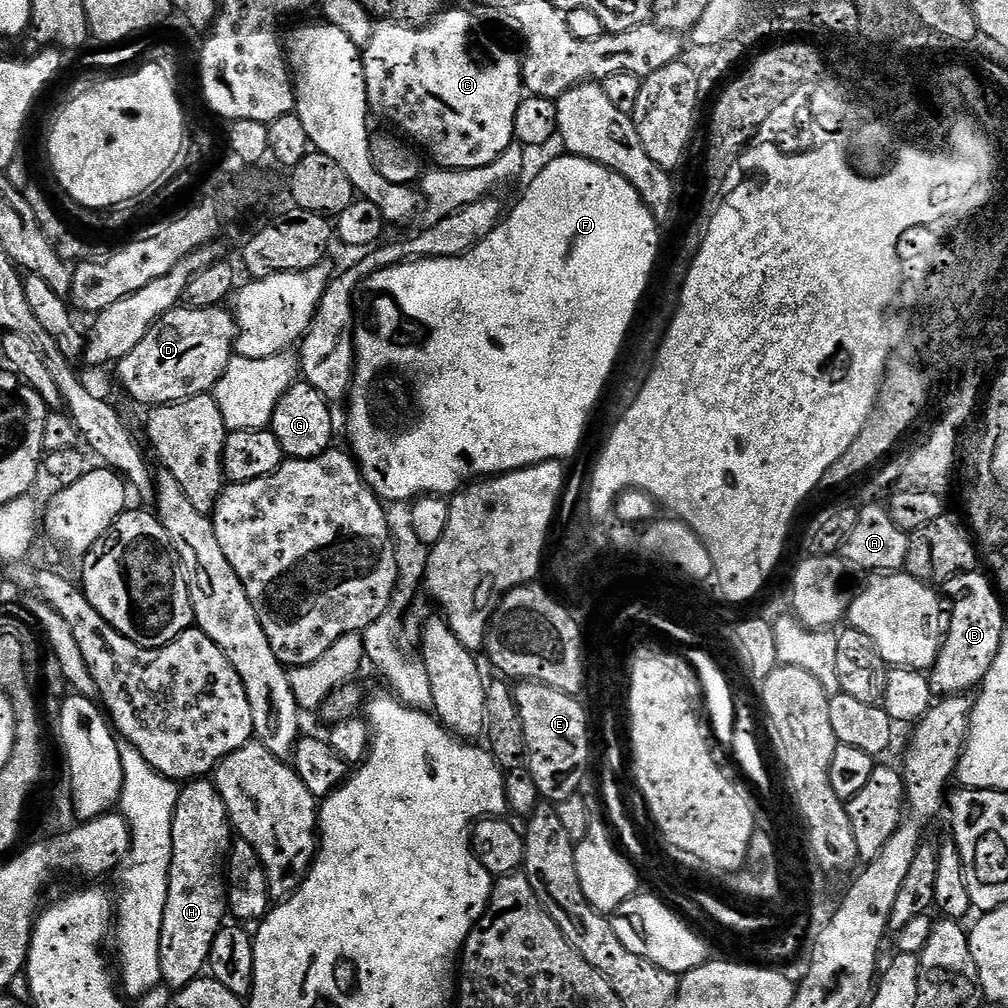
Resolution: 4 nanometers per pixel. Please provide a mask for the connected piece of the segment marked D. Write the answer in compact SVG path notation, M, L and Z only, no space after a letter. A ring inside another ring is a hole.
M177 306L172 308L159 322L148 329L146 338L126 354L114 368L124 392L132 400L140 404L155 406L157 404L173 404L191 396L202 396L211 393L219 380L224 377L229 362L234 359L232 347L236 344L236 320L227 312L227 307L194 310Z

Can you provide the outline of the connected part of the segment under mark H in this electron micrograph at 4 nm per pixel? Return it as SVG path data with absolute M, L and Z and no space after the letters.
M206 778L199 780L187 781L181 788L178 798L178 802L175 806L175 814L172 819L171 826L171 866L168 871L168 884L167 884L167 898L166 909L163 914L162 920L162 934L159 936L159 970L160 977L165 987L170 986L171 991L177 992L180 989L186 987L190 981L199 979L199 976L205 971L207 960L210 952L210 946L213 944L214 938L217 936L223 925L223 918L227 915L227 897L226 897L226 859L229 850L232 845L232 827L231 821L228 818L228 811L225 808L225 804L222 802L220 792L217 791L216 785L213 781Z

